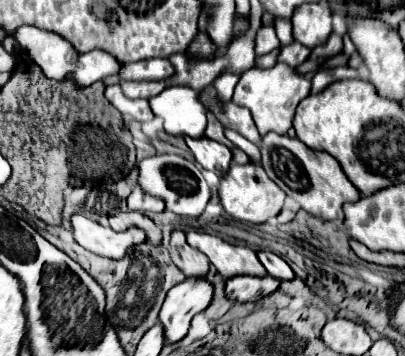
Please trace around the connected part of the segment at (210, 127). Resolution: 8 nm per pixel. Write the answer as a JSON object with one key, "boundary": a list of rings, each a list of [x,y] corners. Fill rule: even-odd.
{"boundary":[[[208,112],[207,114],[208,124],[205,130],[205,136],[216,142],[220,142],[220,144],[226,144],[228,148],[236,148],[226,136],[224,136],[224,128],[222,128],[222,124],[218,122],[216,117],[211,113]]]}

